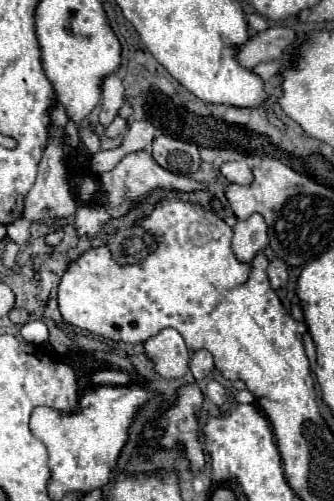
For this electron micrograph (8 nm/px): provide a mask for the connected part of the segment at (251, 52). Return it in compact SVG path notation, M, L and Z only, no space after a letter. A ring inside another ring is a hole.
M272 26L264 32L252 32L250 38L242 46L238 46L236 60L244 68L254 68L260 62L278 60L292 40L294 32L284 26Z

